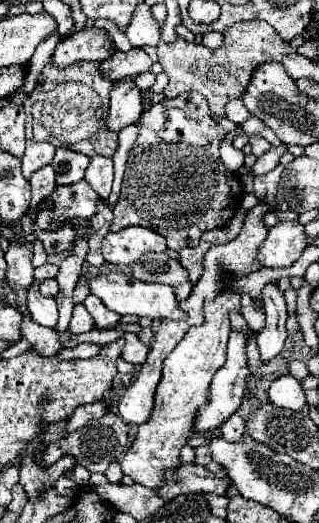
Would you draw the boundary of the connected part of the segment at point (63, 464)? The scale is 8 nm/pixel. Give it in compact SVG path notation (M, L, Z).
M25 455L21 459L21 477L19 477L19 483L23 485L29 501L37 503L43 499L43 495L55 485L55 481L75 465L75 459L73 457L63 457L59 459L55 465L43 469L43 467L37 467L33 463L33 455Z

